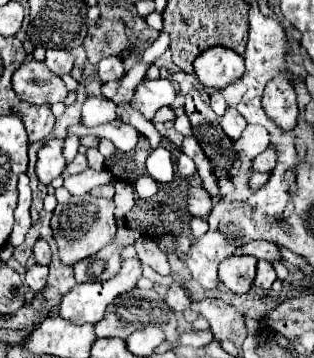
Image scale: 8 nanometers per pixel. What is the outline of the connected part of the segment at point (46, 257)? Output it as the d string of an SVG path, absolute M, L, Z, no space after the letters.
M39 239L39 241L35 243L35 247L33 247L33 257L35 257L35 263L39 263L39 265L49 265L49 261L51 261L51 251L49 251L47 241Z

